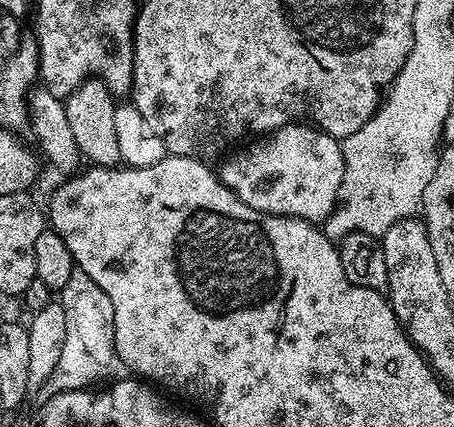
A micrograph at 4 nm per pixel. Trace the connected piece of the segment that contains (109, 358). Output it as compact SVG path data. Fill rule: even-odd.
M77 271L69 275L69 283L62 289L61 297L65 302L65 347L61 347L61 359L57 359L57 367L49 382L50 388L55 391L87 389L95 387L91 385L98 381L114 383L124 380L129 371L121 355L117 355L113 303L109 303L109 295L105 295L105 291L101 291L101 287L97 287L89 275Z

